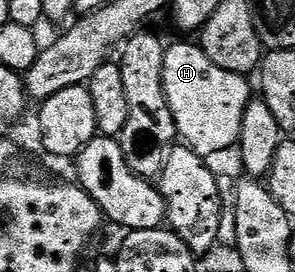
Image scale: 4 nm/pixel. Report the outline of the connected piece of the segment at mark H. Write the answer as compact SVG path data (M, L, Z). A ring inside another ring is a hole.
M197 43L170 44L164 54L164 90L168 98L168 106L174 115L181 143L191 148L197 156L210 158L217 152L226 152L235 147L240 134L240 126L244 122L244 110L252 99L249 79L236 74L232 70L220 70L208 54Z

